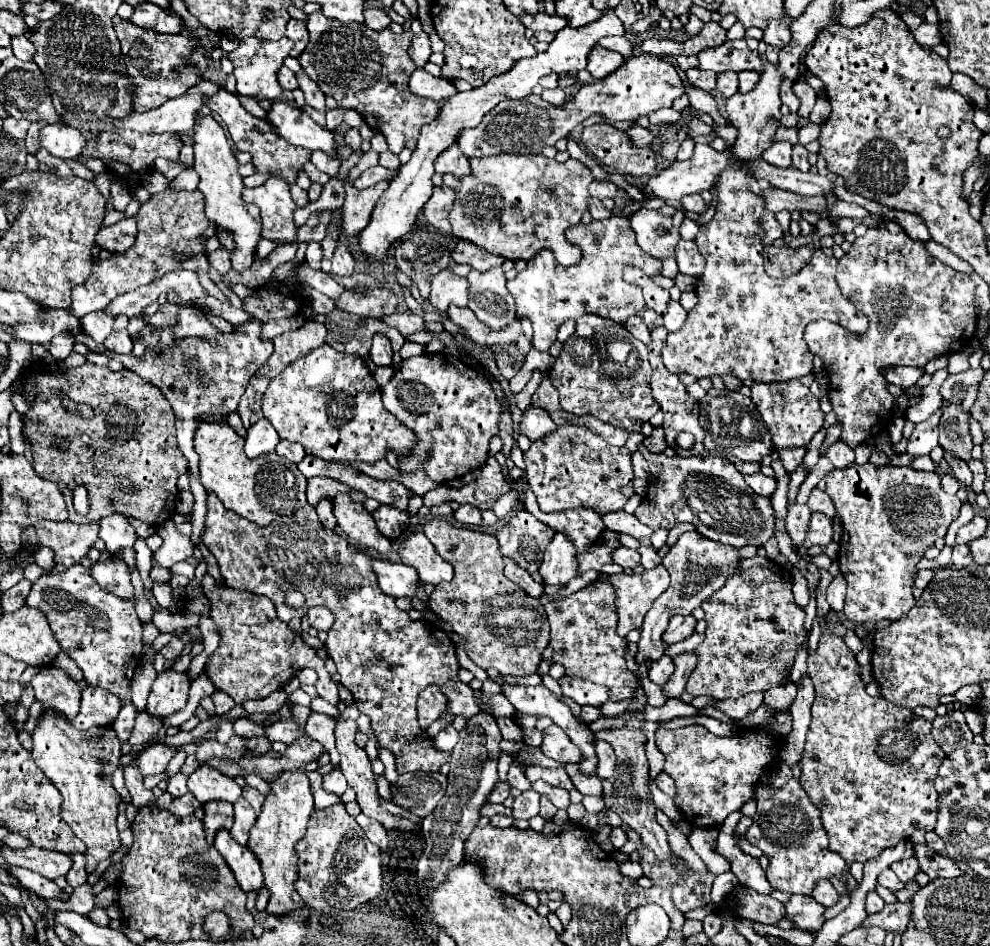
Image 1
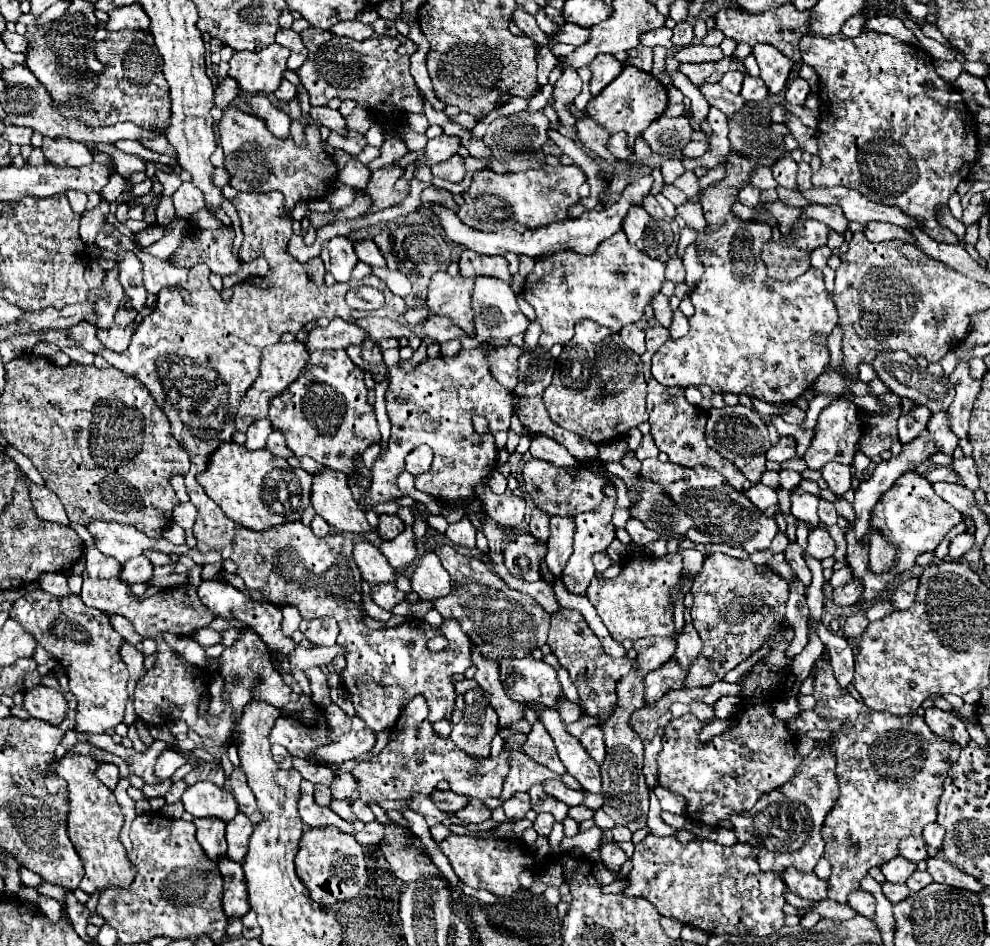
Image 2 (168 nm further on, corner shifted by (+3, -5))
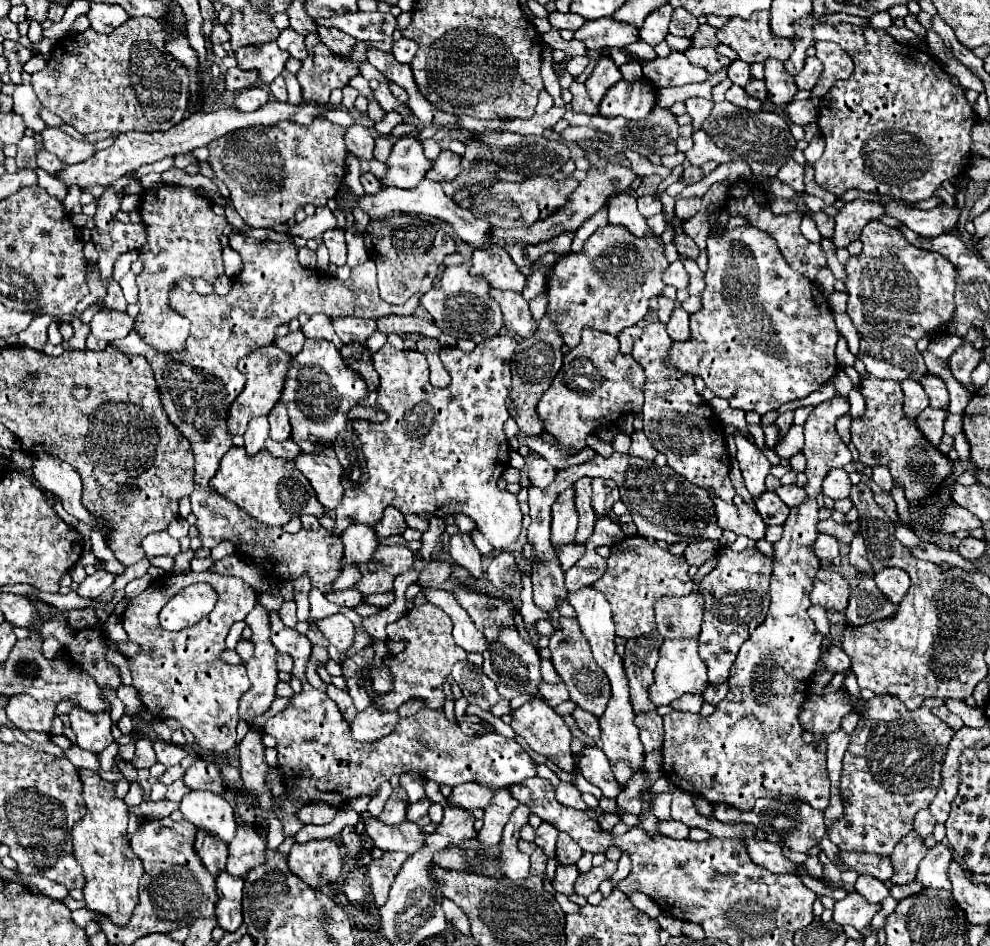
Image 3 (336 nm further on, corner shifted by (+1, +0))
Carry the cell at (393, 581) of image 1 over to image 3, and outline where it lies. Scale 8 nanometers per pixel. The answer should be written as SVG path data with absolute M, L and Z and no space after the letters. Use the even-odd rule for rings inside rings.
M350 525L342 533L344 563L370 563L378 549L378 537L370 525Z

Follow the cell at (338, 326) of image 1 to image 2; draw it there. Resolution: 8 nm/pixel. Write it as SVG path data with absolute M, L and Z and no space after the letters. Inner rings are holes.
M334 318L326 328L316 326L310 330L310 334L304 338L306 350L340 350L350 344L362 344L366 338L366 332L358 328L356 324L348 324L342 318Z

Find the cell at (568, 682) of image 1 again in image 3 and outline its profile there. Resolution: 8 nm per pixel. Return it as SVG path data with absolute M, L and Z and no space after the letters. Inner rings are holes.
M508 627L504 631L500 631L498 639L488 647L488 651L484 651L484 663L482 663L482 671L486 677L490 677L496 683L496 689L502 697L506 699L514 699L516 695L530 695L534 697L538 693L538 685L542 683L542 675L540 675L540 655L538 651L528 645L520 633L514 627Z

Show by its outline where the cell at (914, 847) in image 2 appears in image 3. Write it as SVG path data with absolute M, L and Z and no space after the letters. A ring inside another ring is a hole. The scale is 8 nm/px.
M928 809L920 811L920 813L916 815L916 819L914 819L914 831L916 831L922 839L926 839L928 835L932 835L934 825L936 825L936 821L932 819L932 815L930 815Z

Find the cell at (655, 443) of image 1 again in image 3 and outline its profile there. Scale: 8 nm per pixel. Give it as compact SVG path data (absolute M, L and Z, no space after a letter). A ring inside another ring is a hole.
M636 431L632 435L632 445L630 445L630 455L646 459L646 461L654 461L654 457L658 455L658 451L652 447L652 443L648 441L648 437L644 435L644 431Z

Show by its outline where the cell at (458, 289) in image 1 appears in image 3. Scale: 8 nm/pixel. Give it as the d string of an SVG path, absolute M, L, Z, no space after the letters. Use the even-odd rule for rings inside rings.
M468 261L456 267L446 267L440 281L420 299L420 303L426 307L426 311L434 317L434 323L440 325L440 329L456 339L472 339L476 343L498 335L504 321L500 315L500 307L490 299L488 295L488 283L486 279L472 277L468 273Z

